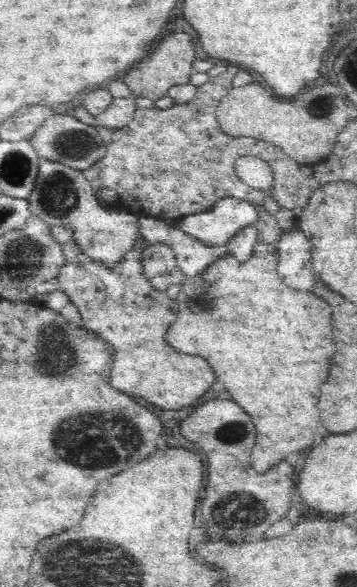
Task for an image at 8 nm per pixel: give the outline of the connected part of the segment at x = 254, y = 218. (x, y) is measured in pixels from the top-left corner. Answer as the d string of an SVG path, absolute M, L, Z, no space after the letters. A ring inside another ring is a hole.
M231 197L220 200L210 211L182 217L178 227L206 245L227 245L242 229L258 221L258 211L249 201Z

